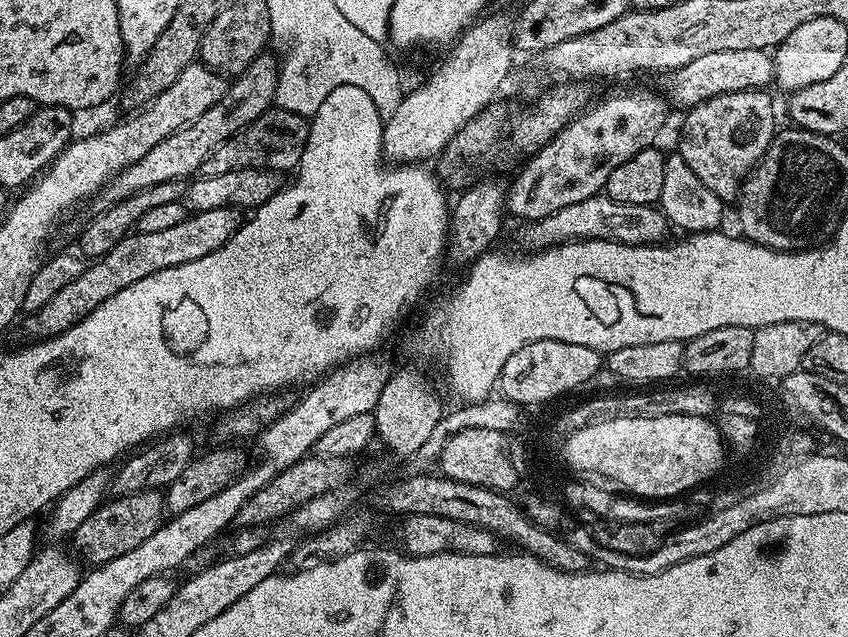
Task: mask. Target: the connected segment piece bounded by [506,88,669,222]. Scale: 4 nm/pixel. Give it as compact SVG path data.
M632 88L629 92L616 92L605 100L600 100L591 105L587 110L580 113L572 120L549 144L542 146L533 156L523 161L520 174L513 180L512 188L506 192L506 212L510 217L517 216L520 222L541 220L550 214L558 214L565 206L574 206L574 202L586 202L586 198L601 195L604 191L606 178L622 162L634 158L638 150L646 150L657 143L656 135L664 128L664 119L668 116L669 105L643 92L640 88Z

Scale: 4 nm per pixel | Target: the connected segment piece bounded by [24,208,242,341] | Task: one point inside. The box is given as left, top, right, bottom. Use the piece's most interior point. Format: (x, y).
(138, 255)

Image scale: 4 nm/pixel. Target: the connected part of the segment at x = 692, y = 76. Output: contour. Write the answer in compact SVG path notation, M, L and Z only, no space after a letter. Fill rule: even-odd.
M765 49L758 50L717 50L715 54L702 54L702 58L694 58L686 62L686 66L676 68L670 73L672 80L672 100L680 110L687 110L696 104L706 102L718 94L730 94L731 92L750 92L753 90L764 90L771 85L774 80L774 60Z

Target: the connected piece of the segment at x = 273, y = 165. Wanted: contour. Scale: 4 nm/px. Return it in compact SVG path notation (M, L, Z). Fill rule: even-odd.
M273 106L258 118L254 118L254 122L250 122L250 126L246 126L226 142L222 142L222 146L218 146L218 150L214 150L214 154L210 158L206 158L202 169L203 175L230 174L230 170L246 170L247 168L254 170L264 168L268 172L279 172L281 174L287 174L288 171L291 173L293 170L299 169L300 159L308 141L308 126L309 121L305 117L299 116L298 113L291 113L290 110Z

